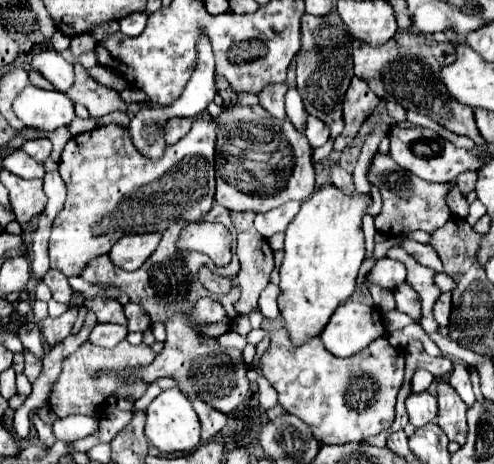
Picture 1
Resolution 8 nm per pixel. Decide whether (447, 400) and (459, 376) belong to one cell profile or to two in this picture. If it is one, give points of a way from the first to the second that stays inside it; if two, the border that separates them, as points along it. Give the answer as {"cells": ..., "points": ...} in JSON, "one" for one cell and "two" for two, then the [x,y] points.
{"cells":"two","points":[[446,380],[455,390],[455,393],[459,394],[459,397],[467,407]]}

